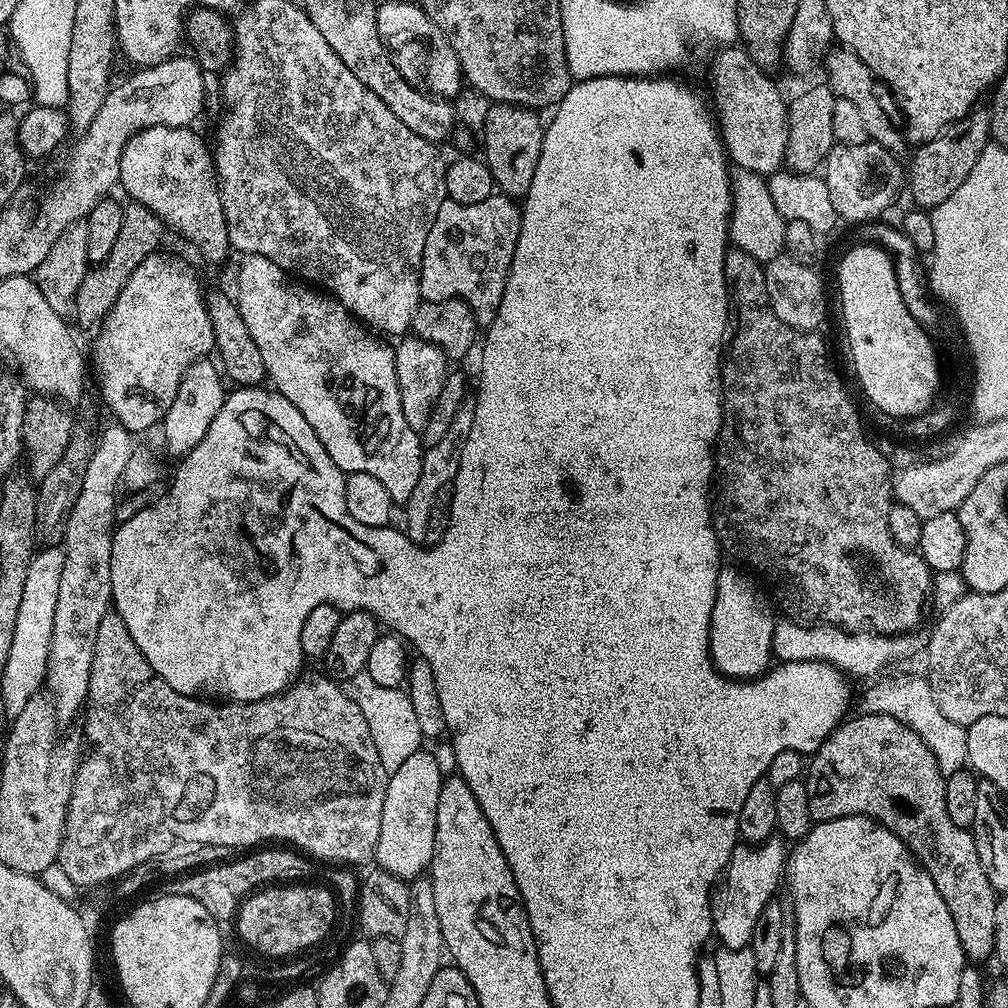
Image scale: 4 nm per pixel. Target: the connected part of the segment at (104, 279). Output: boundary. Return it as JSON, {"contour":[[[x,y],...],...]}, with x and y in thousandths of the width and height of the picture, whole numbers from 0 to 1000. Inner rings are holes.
{"contour":[[[131,200],[124,205],[121,229],[117,231],[117,240],[113,240],[113,248],[100,262],[88,265],[83,273],[81,284],[77,286],[77,292],[73,299],[73,317],[79,321],[98,322],[107,309],[117,300],[117,292],[121,292],[121,284],[129,280],[129,272],[145,260],[149,252],[153,252],[160,245],[163,238],[165,224],[159,219],[158,214],[145,204]]]}

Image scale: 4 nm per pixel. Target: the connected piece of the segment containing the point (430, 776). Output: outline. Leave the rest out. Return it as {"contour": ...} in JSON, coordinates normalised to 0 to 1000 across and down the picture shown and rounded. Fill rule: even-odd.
{"contour":[[[423,742],[407,748],[395,764],[386,769],[379,802],[378,826],[371,847],[372,856],[375,855],[374,860],[378,864],[407,875],[426,862],[433,841],[435,789],[439,775],[435,756]]]}

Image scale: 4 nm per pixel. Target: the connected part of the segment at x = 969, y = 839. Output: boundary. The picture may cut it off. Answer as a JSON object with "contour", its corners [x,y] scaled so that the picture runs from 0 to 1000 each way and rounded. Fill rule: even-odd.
{"contour":[[[875,707],[852,708],[853,710],[841,712],[834,717],[833,721],[826,724],[822,728],[820,734],[814,742],[805,751],[804,757],[800,762],[800,777],[803,786],[803,808],[807,814],[826,813],[827,812],[835,812],[836,810],[861,810],[864,813],[869,813],[875,819],[879,819],[886,827],[891,830],[906,850],[911,854],[914,861],[923,867],[923,871],[927,875],[927,879],[931,879],[931,887],[935,887],[935,895],[938,895],[938,899],[942,903],[942,907],[948,916],[950,923],[950,935],[954,935],[954,942],[957,949],[961,953],[964,952],[981,952],[985,951],[984,943],[986,942],[986,899],[988,898],[990,887],[982,879],[982,871],[978,871],[978,863],[974,859],[974,851],[970,851],[970,843],[968,842],[968,830],[963,824],[954,819],[946,819],[946,815],[942,813],[942,807],[938,804],[938,780],[938,769],[933,766],[932,758],[928,754],[927,748],[919,736],[903,722],[896,718],[891,712],[880,710]]]}

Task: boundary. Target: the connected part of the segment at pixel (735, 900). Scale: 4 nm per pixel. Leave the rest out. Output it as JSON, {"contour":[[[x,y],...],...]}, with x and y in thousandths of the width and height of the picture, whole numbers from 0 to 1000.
{"contour":[[[767,827],[756,837],[745,839],[731,839],[726,845],[726,850],[722,852],[718,869],[718,881],[722,884],[722,897],[718,897],[709,902],[708,905],[708,929],[714,932],[713,936],[719,940],[727,942],[738,942],[745,938],[746,924],[752,916],[752,911],[756,908],[756,903],[771,888],[770,880],[775,880],[776,870],[780,865],[780,839],[779,834],[773,828]]]}

